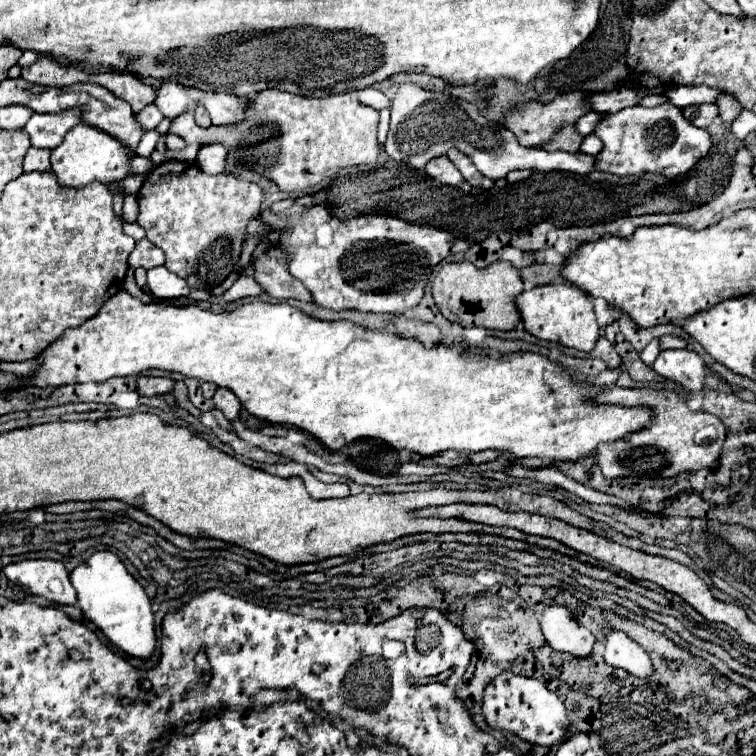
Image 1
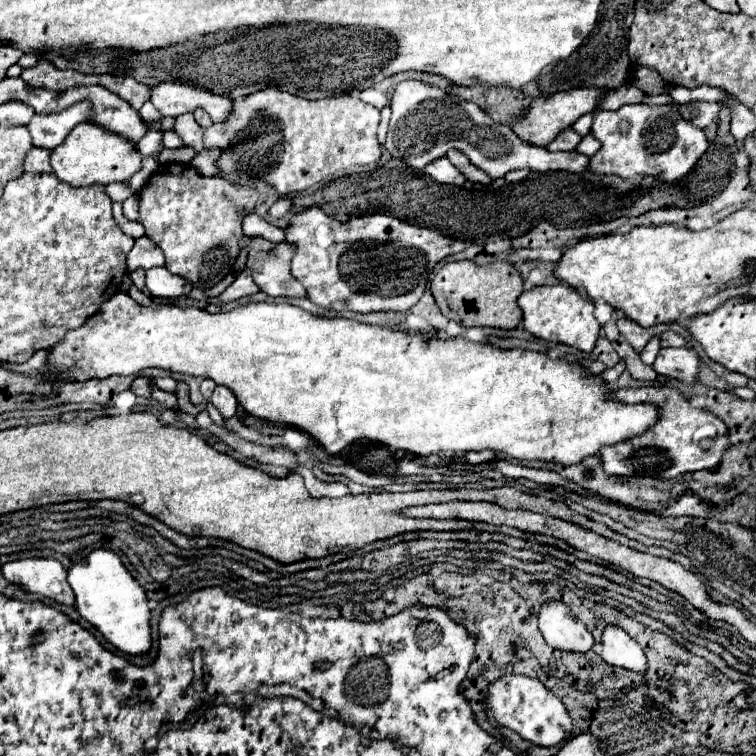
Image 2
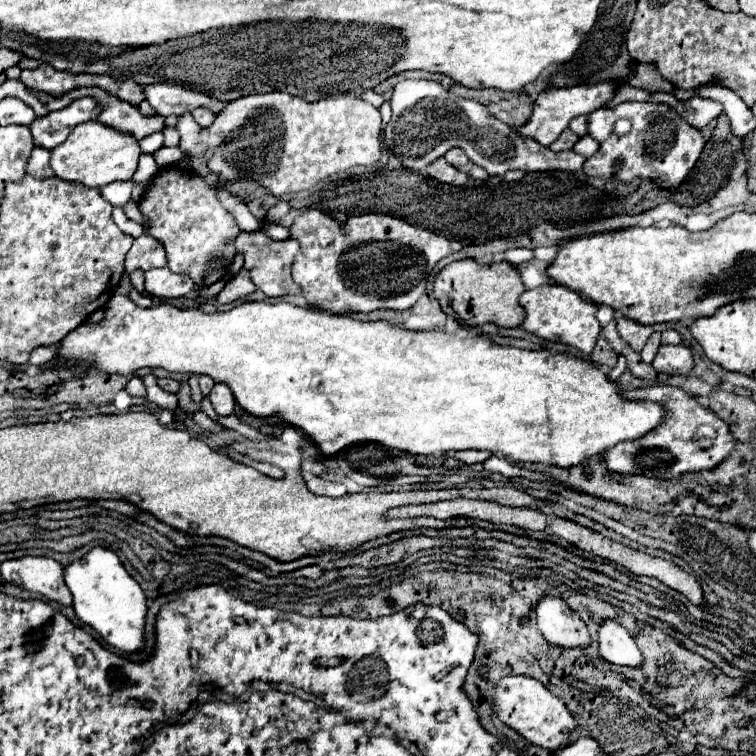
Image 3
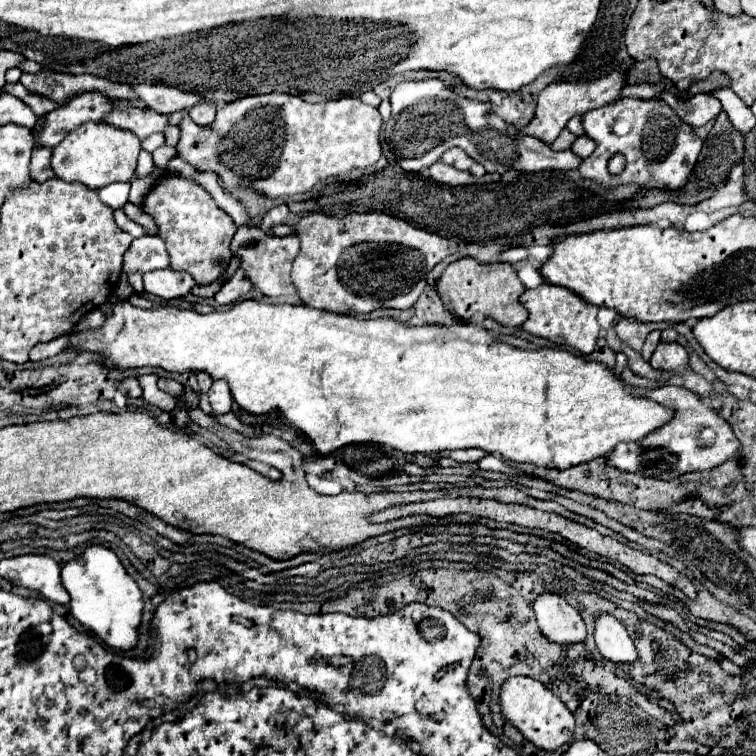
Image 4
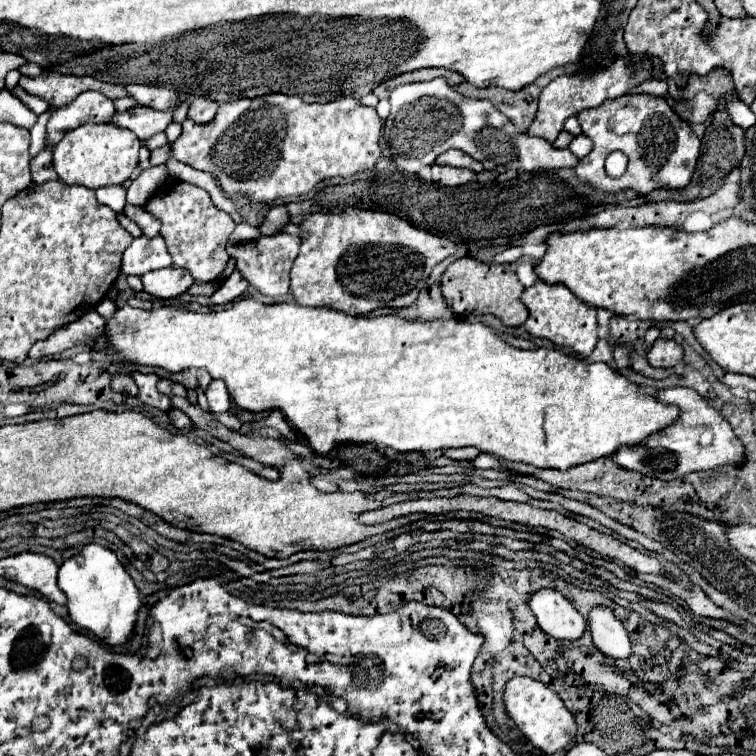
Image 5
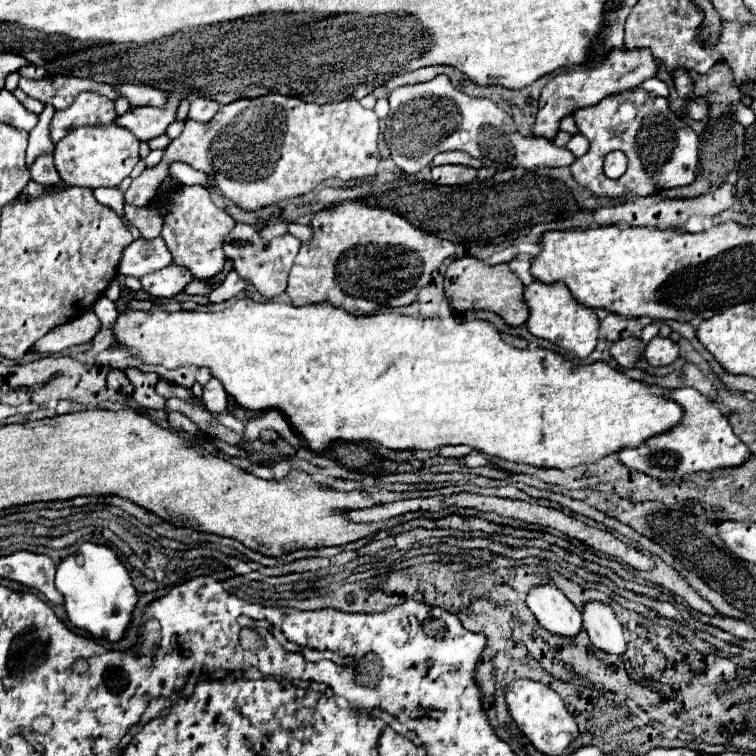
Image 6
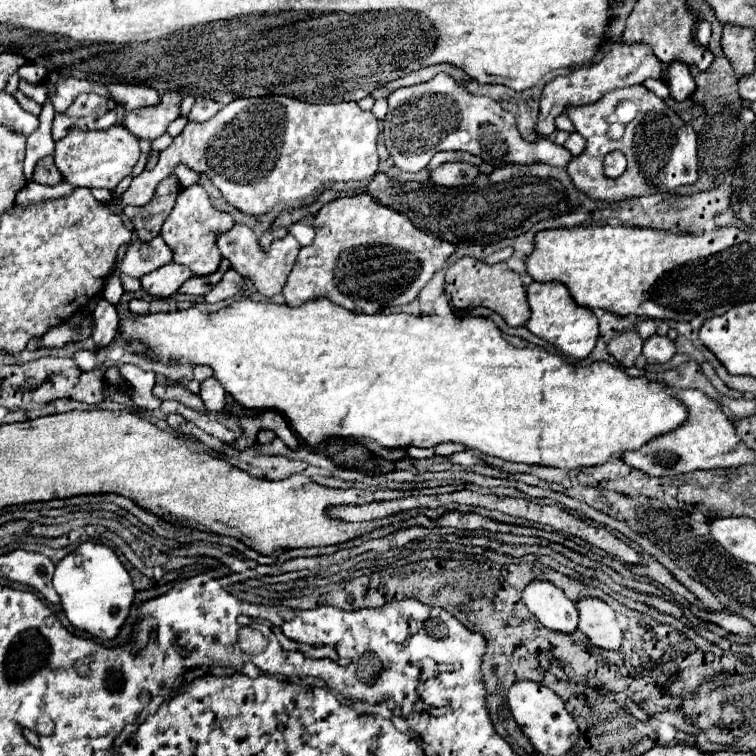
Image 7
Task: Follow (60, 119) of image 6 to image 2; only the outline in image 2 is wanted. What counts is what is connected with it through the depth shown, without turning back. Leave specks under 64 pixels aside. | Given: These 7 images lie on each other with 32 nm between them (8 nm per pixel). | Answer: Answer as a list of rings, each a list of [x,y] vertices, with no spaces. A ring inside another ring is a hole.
[[[74,104],[72,108],[66,108],[64,112],[56,114],[34,114],[34,118],[28,122],[28,132],[32,136],[32,144],[38,148],[56,148],[68,132],[88,120],[88,104]]]

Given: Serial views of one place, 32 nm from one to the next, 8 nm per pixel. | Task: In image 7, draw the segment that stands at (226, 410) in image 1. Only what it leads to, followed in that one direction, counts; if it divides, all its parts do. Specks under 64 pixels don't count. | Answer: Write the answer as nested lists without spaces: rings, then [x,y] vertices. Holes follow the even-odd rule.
[[[208,378],[200,384],[200,398],[208,412],[222,412],[226,406],[226,392],[216,378]]]

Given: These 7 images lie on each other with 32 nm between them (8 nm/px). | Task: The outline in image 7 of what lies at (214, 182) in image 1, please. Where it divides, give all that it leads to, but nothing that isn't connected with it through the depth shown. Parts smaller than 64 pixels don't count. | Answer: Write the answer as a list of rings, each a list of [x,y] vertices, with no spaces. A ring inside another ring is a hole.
[[[188,186],[182,188],[176,196],[176,204],[170,212],[170,216],[166,218],[160,236],[164,238],[164,242],[168,244],[168,248],[174,254],[174,262],[176,264],[184,264],[192,270],[194,276],[208,276],[214,274],[218,270],[220,258],[218,258],[218,246],[216,246],[216,234],[218,230],[228,232],[234,227],[234,218],[226,212],[216,210],[206,194],[206,190],[202,186]]]

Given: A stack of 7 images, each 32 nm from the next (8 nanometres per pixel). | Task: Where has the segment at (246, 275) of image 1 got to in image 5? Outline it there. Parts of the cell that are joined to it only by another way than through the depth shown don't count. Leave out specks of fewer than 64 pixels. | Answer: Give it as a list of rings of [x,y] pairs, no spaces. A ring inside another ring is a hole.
[[[238,270],[232,272],[232,276],[220,286],[220,290],[216,294],[212,294],[212,304],[228,304],[236,298],[240,298],[244,292],[248,290],[248,280],[242,278],[242,274]]]

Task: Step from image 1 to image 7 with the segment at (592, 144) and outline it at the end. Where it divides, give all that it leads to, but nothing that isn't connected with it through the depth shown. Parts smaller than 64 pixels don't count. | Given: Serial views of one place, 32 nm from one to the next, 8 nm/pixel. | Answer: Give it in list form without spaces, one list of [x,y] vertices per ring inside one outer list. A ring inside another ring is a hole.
[[[572,132],[570,138],[568,138],[568,142],[564,144],[564,148],[568,148],[574,156],[580,156],[584,152],[584,146],[586,146],[586,140],[578,132]]]

